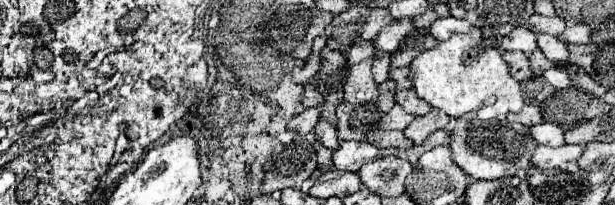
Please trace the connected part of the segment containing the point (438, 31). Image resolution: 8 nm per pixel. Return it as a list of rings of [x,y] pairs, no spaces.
[[[444,17],[444,19],[438,19],[430,27],[430,31],[438,41],[444,41],[444,39],[450,39],[454,33],[468,33],[470,27],[472,25],[468,21],[462,21],[462,19],[456,19],[456,17]]]

